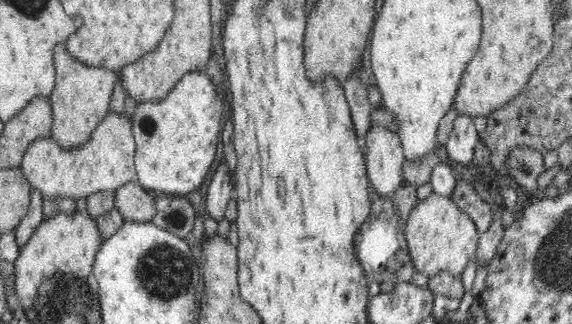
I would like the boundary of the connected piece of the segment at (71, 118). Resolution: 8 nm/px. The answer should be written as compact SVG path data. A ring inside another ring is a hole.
M57 43L54 49L55 85L49 97L52 109L52 136L63 149L77 148L91 138L92 131L109 112L109 101L117 74L105 67L91 67L75 59L67 51L65 43Z

